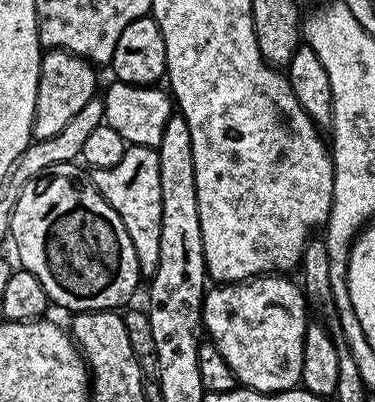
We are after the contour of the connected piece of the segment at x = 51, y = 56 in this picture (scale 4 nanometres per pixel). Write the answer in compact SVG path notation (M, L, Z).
M46 49L41 55L39 68L39 88L35 96L35 120L33 121L33 138L47 140L55 136L62 128L71 124L72 118L98 93L97 74L94 63L70 50Z

